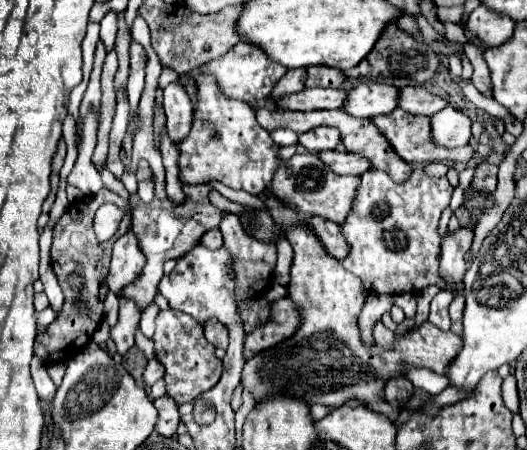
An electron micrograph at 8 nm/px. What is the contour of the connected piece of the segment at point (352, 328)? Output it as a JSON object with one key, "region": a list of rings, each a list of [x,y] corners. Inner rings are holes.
{"region":[[[303,226],[291,228],[287,232],[287,240],[291,242],[293,252],[295,252],[293,264],[291,264],[291,280],[287,284],[287,296],[297,306],[297,312],[301,318],[299,328],[295,330],[295,334],[291,338],[283,340],[281,344],[277,344],[269,350],[263,350],[263,352],[255,354],[253,358],[245,360],[243,374],[241,374],[243,392],[251,392],[255,398],[255,404],[261,404],[269,396],[293,396],[293,398],[305,402],[307,406],[323,404],[329,408],[339,408],[349,400],[359,400],[359,402],[367,404],[371,410],[381,412],[381,414],[389,416],[391,420],[395,420],[397,412],[393,408],[389,408],[383,398],[385,384],[393,378],[405,376],[405,372],[409,368],[429,368],[435,374],[443,374],[445,362],[449,362],[449,358],[453,358],[453,354],[457,354],[457,350],[461,348],[461,336],[457,336],[453,332],[441,332],[431,322],[423,322],[421,326],[415,326],[415,328],[407,330],[405,334],[395,336],[395,348],[391,348],[391,350],[385,350],[377,344],[367,346],[361,340],[361,330],[359,330],[359,322],[357,322],[367,296],[361,280],[357,276],[349,274],[335,258],[329,258],[325,254],[325,250],[321,250],[319,242],[313,240],[313,234],[309,234]]]}

